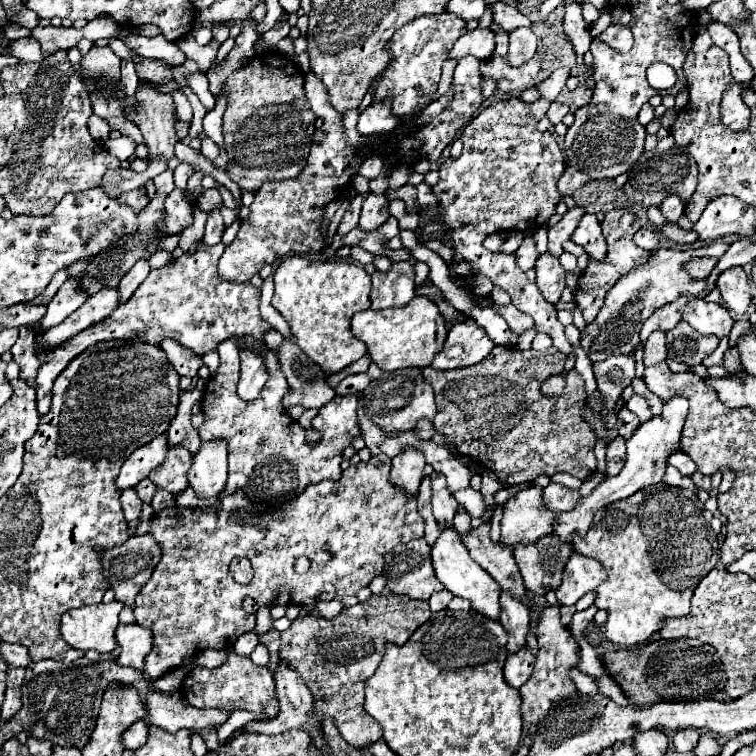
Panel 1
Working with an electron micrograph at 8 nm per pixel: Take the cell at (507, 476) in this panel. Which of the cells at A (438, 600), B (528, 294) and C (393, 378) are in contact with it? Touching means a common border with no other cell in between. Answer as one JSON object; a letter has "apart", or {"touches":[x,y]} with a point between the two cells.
{"A":"apart","B":{"touches":[559,350]},"C":{"touches":[433,393]}}

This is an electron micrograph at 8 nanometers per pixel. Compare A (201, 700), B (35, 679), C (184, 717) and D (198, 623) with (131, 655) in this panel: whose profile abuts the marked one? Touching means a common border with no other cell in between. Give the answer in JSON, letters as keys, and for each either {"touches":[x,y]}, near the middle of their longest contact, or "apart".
{"A":"apart","B":{"touches":[128,666]},"C":"apart","D":{"touches":[152,641]}}

